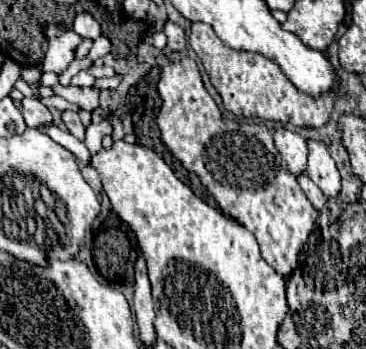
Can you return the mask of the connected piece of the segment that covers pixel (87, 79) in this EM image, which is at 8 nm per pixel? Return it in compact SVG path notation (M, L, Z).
M81 70L77 75L71 79L71 86L79 87L93 87L95 85L96 78L91 76L85 70Z

